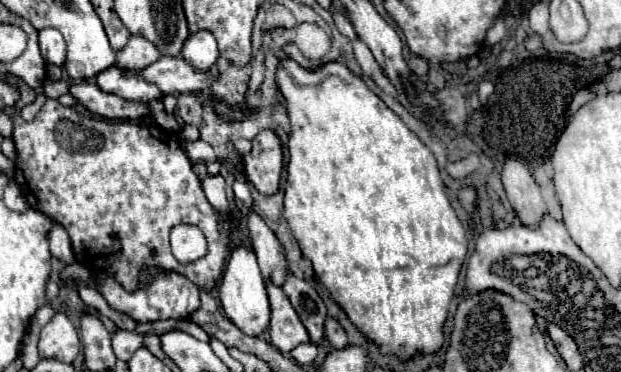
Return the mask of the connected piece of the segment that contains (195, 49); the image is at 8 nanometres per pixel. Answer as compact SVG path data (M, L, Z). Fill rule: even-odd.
M200 30L190 34L182 48L182 58L198 72L208 72L218 60L218 46L216 38L208 30Z

